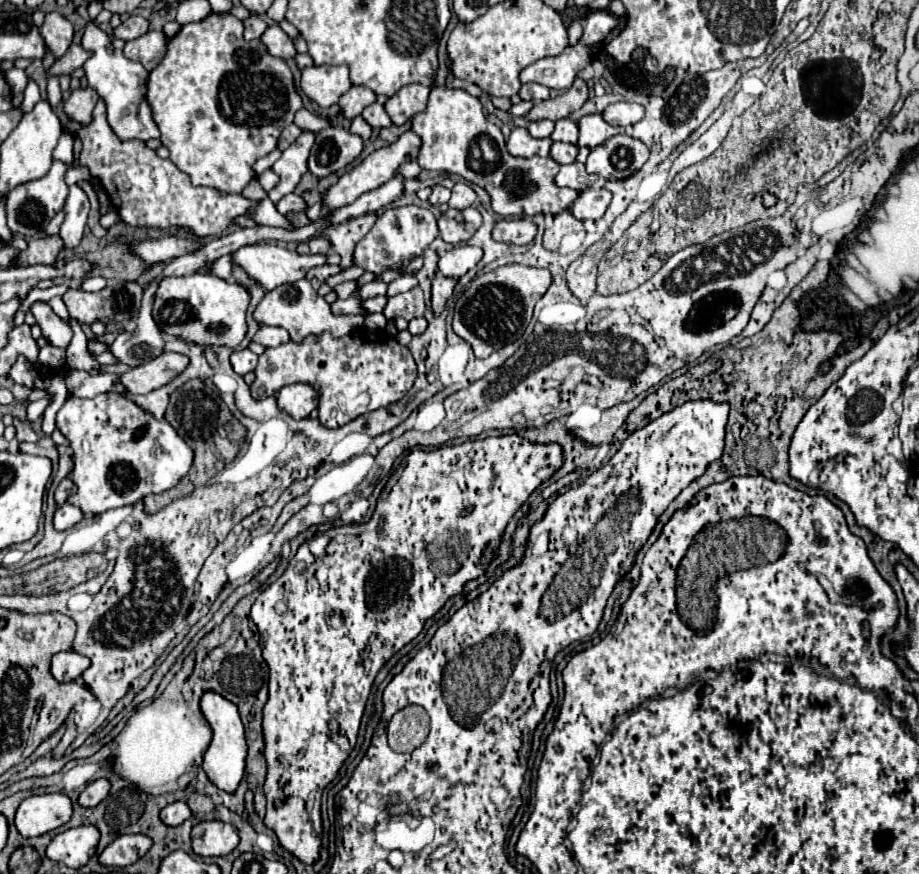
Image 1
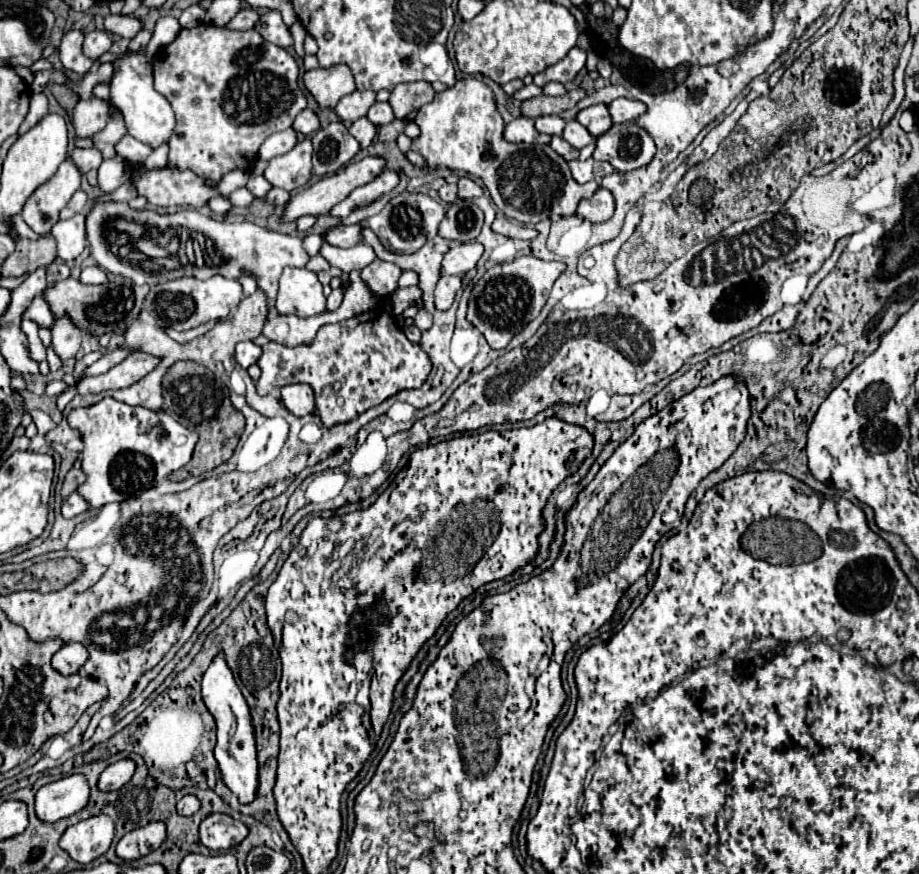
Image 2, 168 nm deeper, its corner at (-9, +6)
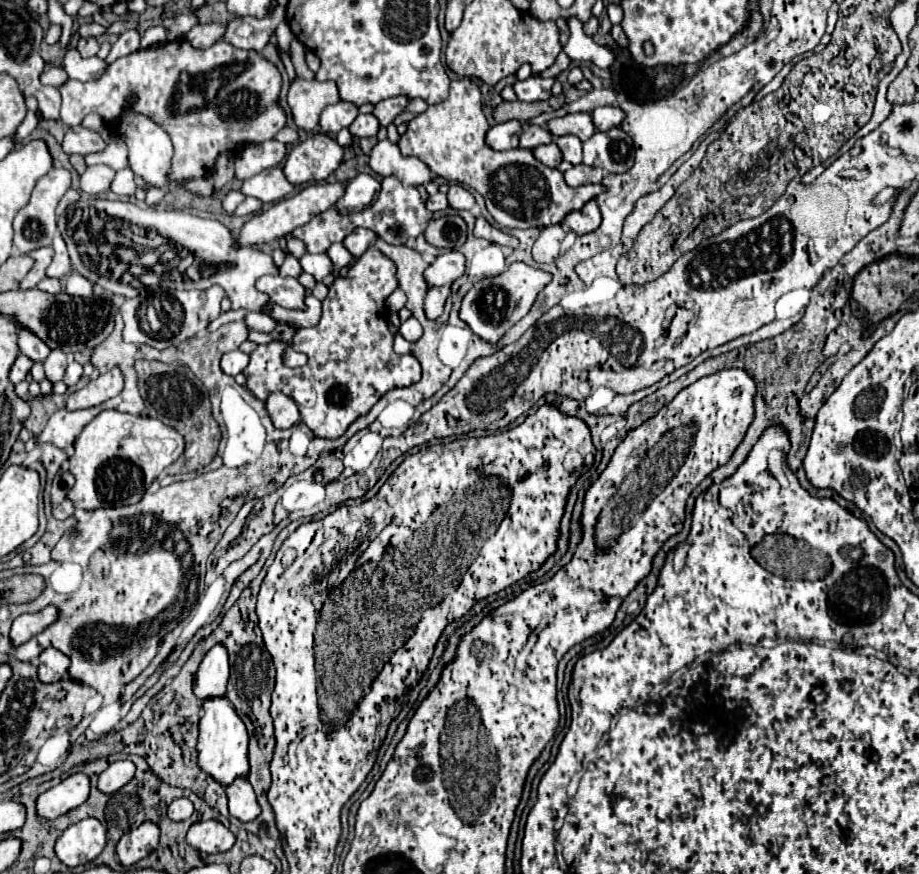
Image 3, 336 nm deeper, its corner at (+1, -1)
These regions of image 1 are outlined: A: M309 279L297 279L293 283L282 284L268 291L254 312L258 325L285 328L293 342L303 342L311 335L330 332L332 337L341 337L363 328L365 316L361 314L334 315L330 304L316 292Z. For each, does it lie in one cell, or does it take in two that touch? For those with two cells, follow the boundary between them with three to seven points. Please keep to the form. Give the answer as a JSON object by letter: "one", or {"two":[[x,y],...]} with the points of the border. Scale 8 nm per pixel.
{"A":"one"}

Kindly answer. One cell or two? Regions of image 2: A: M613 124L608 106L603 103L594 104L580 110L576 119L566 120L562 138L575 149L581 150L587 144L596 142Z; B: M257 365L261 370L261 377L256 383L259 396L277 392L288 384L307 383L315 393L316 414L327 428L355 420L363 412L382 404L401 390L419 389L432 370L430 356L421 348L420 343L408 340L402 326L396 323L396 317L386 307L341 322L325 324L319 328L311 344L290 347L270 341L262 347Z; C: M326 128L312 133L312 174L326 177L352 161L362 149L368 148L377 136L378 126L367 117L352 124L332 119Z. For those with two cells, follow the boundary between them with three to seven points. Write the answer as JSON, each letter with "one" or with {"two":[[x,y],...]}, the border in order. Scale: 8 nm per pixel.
{"A":{"two":[[576,118],[586,129],[595,139]]},"B":"one","C":{"two":[[348,125],[348,132],[361,149]]}}

